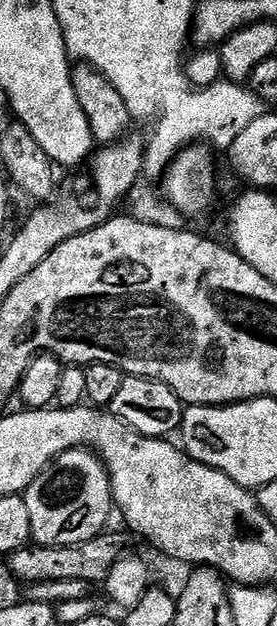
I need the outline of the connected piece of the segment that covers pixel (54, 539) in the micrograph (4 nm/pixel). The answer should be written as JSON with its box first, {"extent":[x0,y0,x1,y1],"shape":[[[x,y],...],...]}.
{"extent":[22,449,114,545],"shape":[[[67,449],[65,453],[52,458],[41,473],[22,494],[26,512],[30,515],[32,541],[37,545],[77,545],[94,539],[105,532],[108,516],[114,513],[112,484],[104,462],[91,449]]]}

